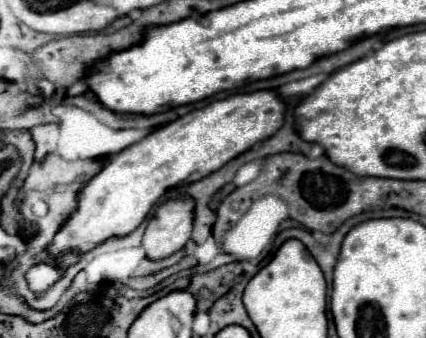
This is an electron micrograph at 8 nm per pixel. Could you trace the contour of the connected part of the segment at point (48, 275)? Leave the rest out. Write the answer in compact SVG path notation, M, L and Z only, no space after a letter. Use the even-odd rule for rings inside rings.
M255 90L249 94L233 94L215 100L205 108L157 128L141 142L111 156L105 168L91 178L79 194L79 208L69 222L55 234L51 252L59 268L37 264L29 270L27 280L33 292L43 292L59 276L61 270L73 264L79 254L95 248L111 236L127 236L147 216L151 206L165 194L167 188L189 184L223 168L229 160L247 152L253 144L273 136L285 122L285 102L277 90Z

